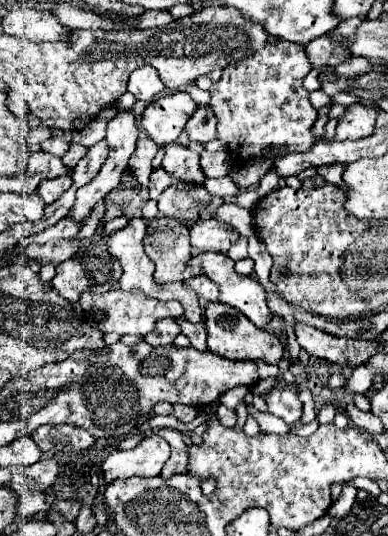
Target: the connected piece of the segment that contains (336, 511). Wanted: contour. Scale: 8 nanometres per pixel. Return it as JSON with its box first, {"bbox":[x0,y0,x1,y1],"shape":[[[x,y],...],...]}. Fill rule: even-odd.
{"bbox":[328,483,356,519],"shape":[[[346,483],[346,485],[342,487],[340,497],[330,505],[328,515],[330,515],[332,519],[342,519],[342,517],[346,517],[346,515],[350,513],[352,505],[354,505],[354,499],[356,499],[356,489]]]}

